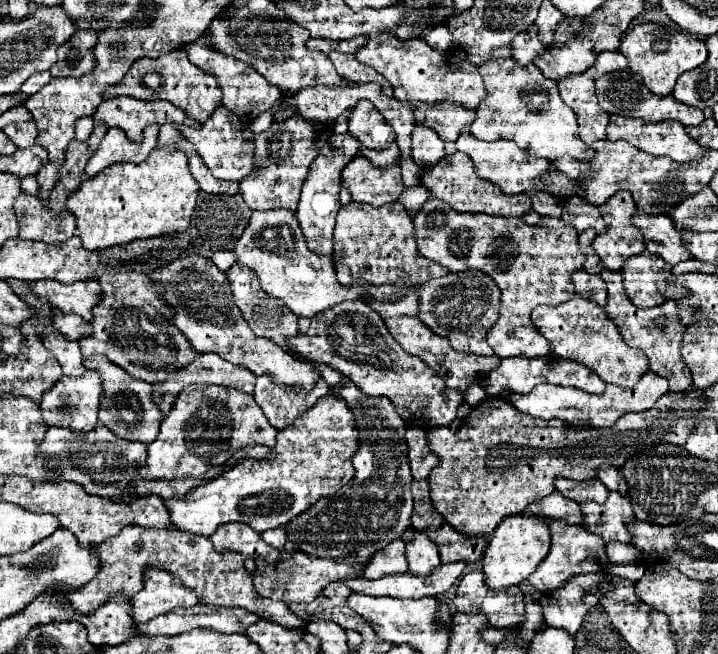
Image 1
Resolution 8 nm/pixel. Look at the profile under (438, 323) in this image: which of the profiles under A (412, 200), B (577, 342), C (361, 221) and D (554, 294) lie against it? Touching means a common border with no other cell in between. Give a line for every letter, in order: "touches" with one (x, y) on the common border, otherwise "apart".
A: apart
B: apart
C: touches (431, 278)
D: touches (499, 303)

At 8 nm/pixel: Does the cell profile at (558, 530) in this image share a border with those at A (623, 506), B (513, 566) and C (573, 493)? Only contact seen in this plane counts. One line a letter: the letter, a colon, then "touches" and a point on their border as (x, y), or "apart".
A: touches (592, 532)
B: touches (547, 551)
C: apart

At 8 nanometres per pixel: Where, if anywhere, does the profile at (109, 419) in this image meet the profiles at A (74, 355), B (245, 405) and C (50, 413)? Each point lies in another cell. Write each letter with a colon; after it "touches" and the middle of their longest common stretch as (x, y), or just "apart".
A: touches (83, 364)
B: touches (158, 432)
C: touches (102, 391)

